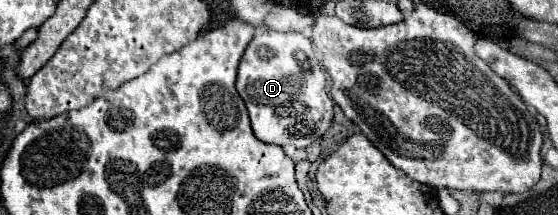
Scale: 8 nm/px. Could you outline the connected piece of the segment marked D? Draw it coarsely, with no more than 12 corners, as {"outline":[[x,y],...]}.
{"outline":[[258,32],[236,90],[254,136],[308,148],[334,122],[304,34]]}

